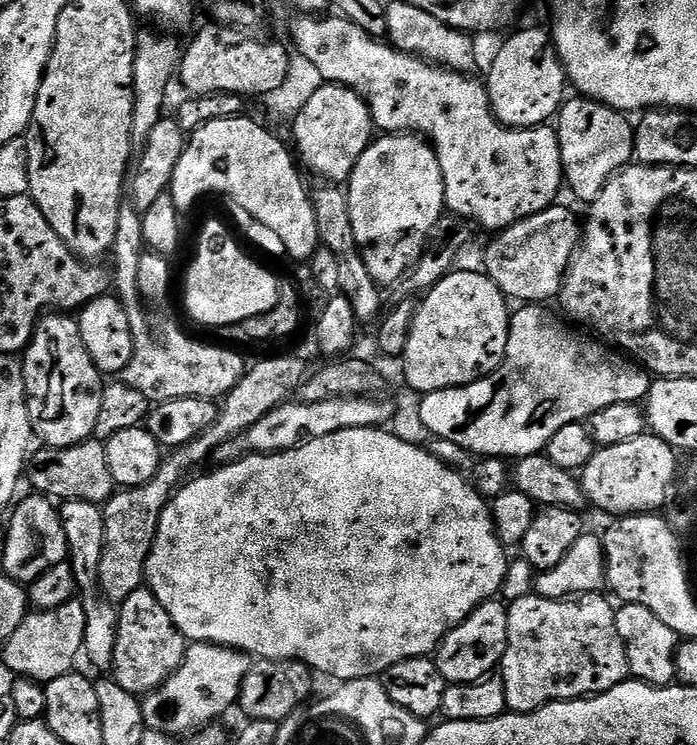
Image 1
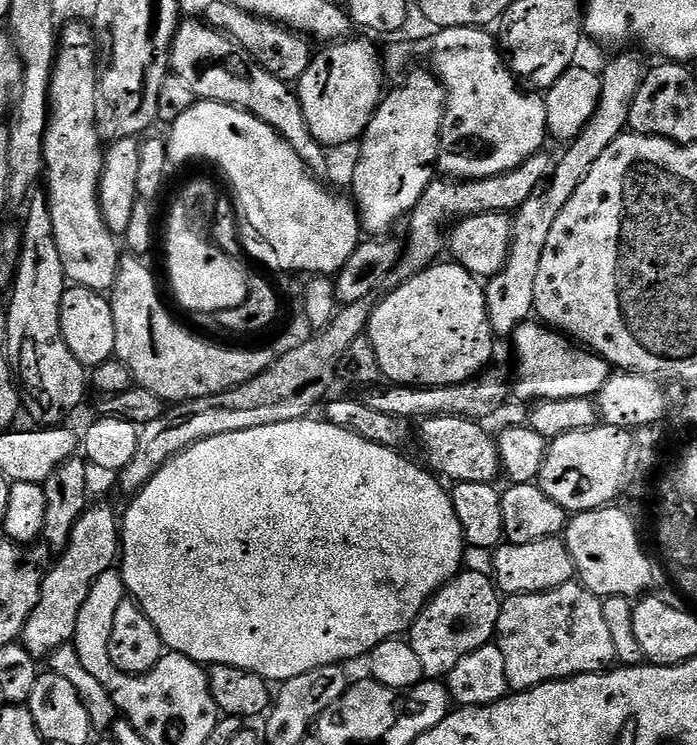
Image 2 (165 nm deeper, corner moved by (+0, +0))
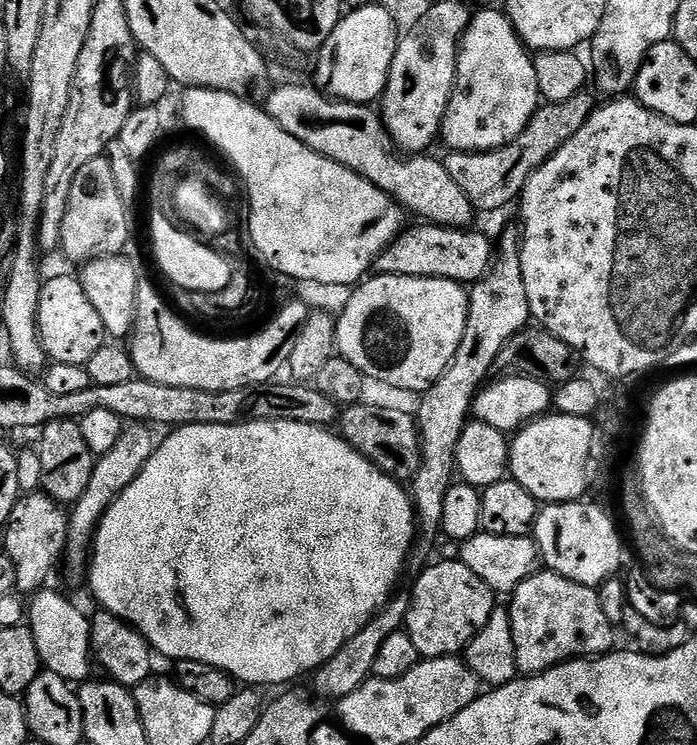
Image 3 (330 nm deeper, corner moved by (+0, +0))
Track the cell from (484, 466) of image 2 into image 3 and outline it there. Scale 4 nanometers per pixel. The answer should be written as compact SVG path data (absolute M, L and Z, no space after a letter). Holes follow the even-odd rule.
M361 402L345 407L338 416L338 432L354 450L358 450L387 476L401 482L411 481L420 468L420 434L415 415L400 408Z

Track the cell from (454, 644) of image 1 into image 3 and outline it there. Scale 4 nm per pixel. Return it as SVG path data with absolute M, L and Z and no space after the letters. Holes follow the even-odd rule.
M452 558L442 561L441 564L430 565L417 578L416 585L408 596L408 612L404 616L404 628L410 642L414 642L414 650L418 650L421 658L433 660L443 656L456 656L463 653L468 643L478 634L478 630L486 626L490 614L497 606L497 593L492 592L490 586L486 586L486 582L482 582L482 578L478 578L478 574L470 570L470 566L463 564L459 558Z

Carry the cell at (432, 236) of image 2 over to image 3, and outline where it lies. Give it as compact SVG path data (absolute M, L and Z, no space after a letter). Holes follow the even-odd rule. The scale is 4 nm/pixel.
M586 91L575 92L560 104L545 103L537 108L527 127L501 148L489 152L452 152L448 157L443 157L446 174L450 174L454 182L458 182L465 198L472 203L473 209L496 212L519 197L530 174L554 155L588 120L588 116L594 110L594 103L592 104L593 93Z

